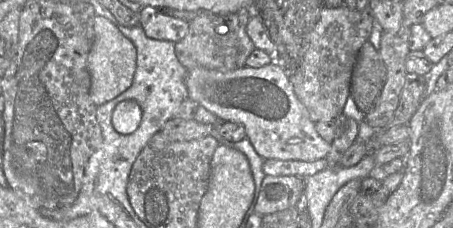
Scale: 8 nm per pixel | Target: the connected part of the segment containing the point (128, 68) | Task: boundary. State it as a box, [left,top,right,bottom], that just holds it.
[87,18,137,106]

